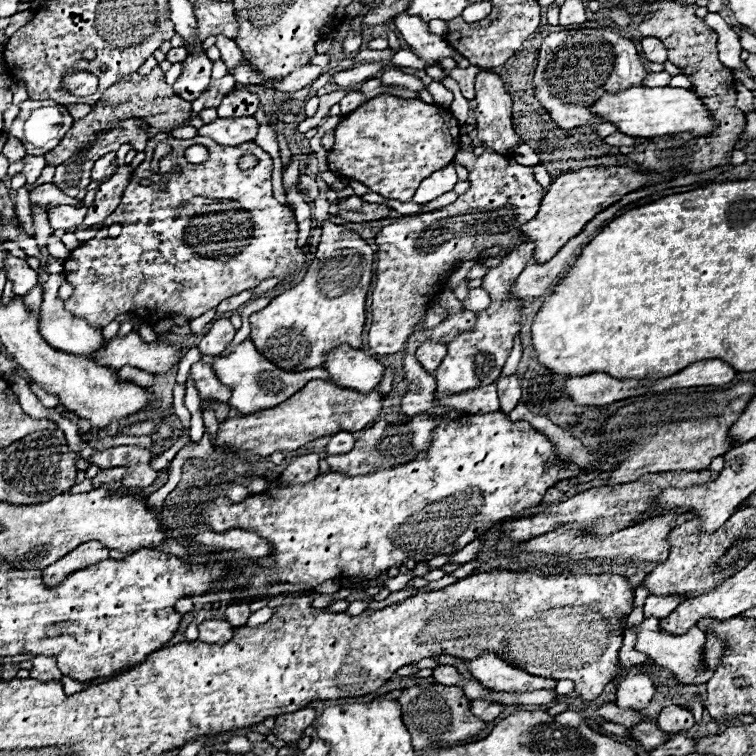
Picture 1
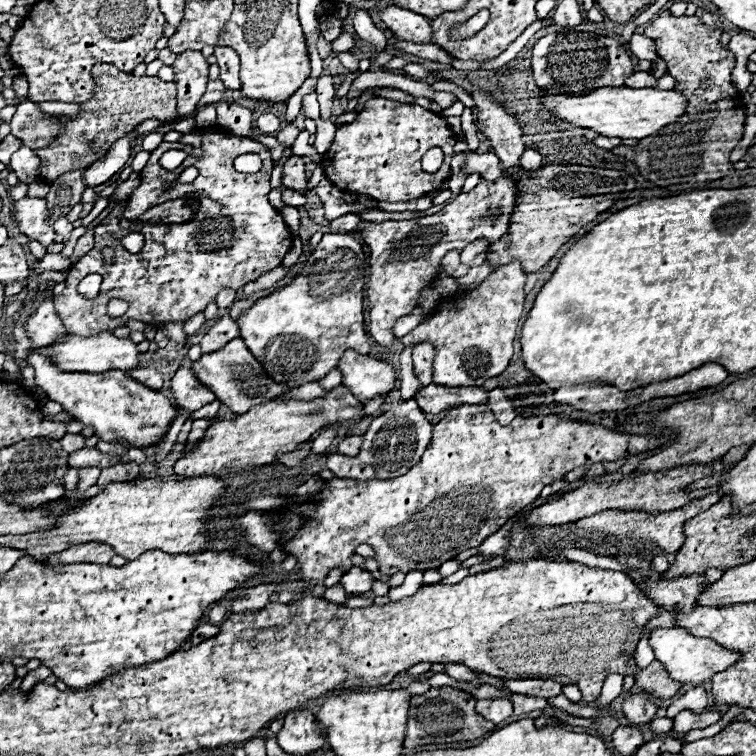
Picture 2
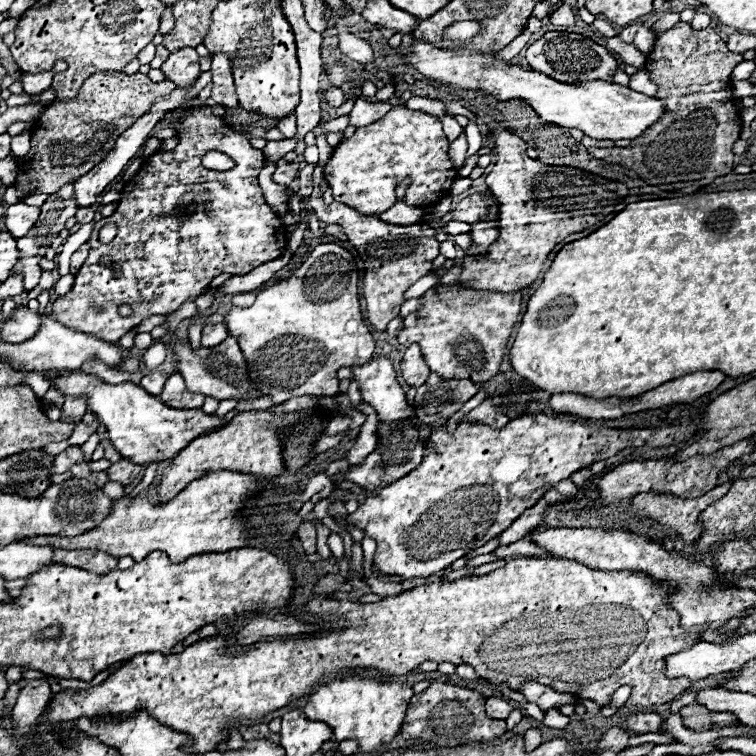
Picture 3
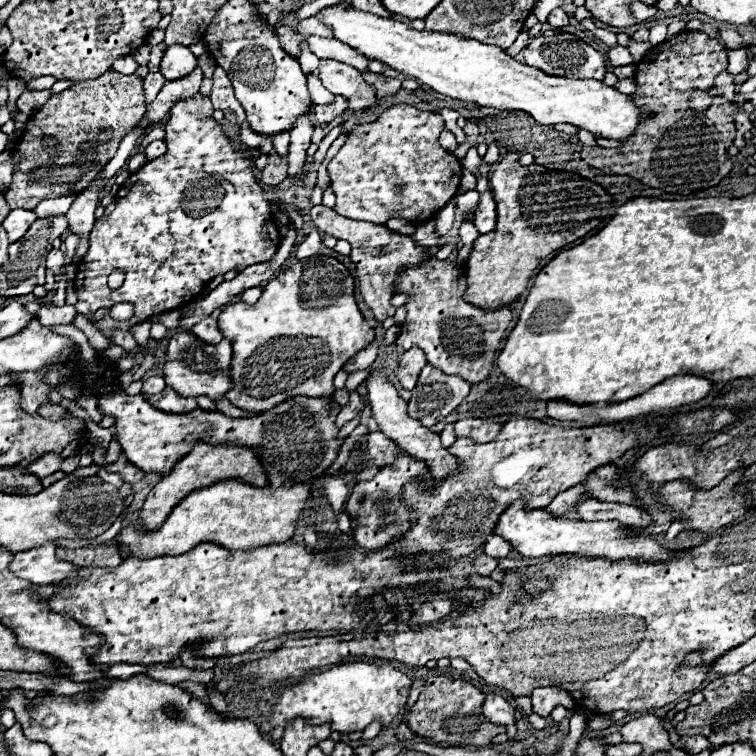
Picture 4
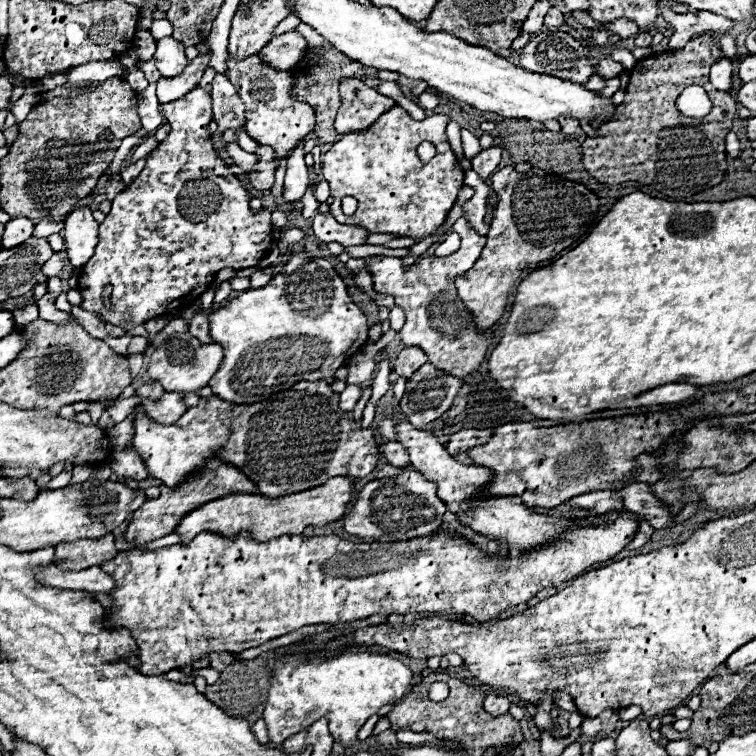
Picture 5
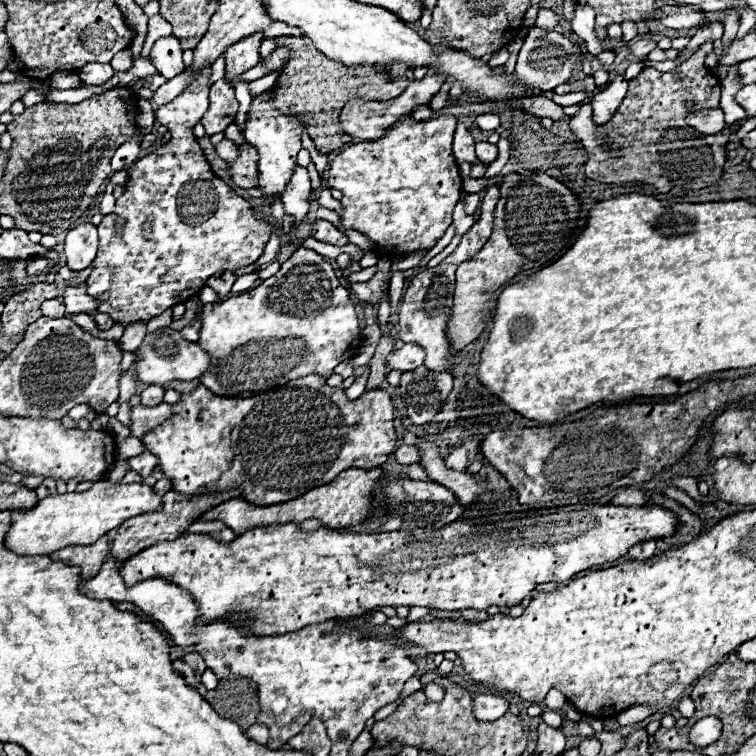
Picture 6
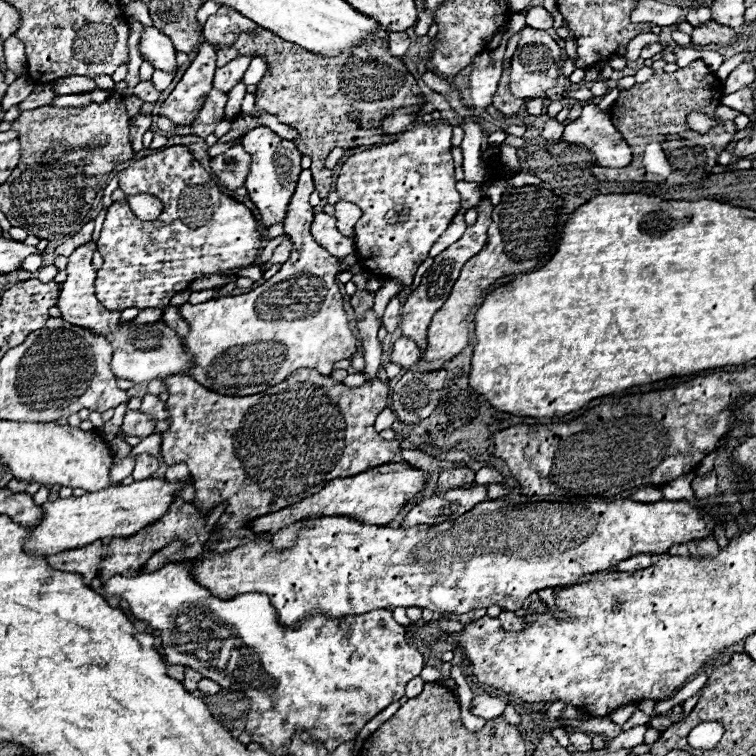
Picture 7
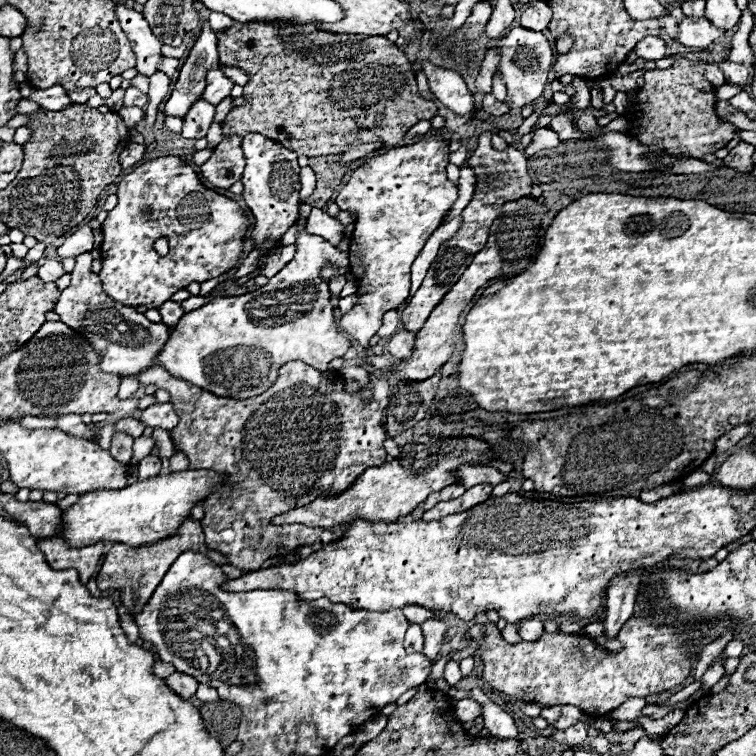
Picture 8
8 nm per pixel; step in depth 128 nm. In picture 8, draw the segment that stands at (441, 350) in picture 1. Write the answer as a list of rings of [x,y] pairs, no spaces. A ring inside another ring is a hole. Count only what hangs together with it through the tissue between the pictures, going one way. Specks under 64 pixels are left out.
[[[404,328],[394,332],[390,342],[388,342],[388,352],[396,360],[408,358],[412,354],[412,348],[414,348],[414,334],[410,334],[410,330],[404,330]]]

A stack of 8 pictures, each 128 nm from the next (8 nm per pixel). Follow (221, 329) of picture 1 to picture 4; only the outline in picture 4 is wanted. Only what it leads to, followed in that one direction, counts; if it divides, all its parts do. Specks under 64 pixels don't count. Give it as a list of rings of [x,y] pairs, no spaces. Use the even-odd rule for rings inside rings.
[[[212,316],[200,320],[200,322],[192,328],[192,332],[194,332],[194,336],[198,336],[200,340],[204,340],[204,342],[208,342],[208,344],[218,344],[218,342],[222,340],[222,334],[220,334],[220,330],[218,330],[218,324],[216,324],[216,320],[214,320]]]

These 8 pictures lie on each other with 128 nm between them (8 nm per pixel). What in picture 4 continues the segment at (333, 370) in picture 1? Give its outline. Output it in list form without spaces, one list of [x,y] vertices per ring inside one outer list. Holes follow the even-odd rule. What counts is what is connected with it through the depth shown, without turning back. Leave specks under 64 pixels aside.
[[[380,372],[372,374],[366,380],[366,386],[368,386],[368,404],[372,408],[372,416],[380,424],[380,432],[384,432],[388,438],[396,440],[398,446],[402,450],[406,450],[412,458],[426,462],[432,476],[436,478],[438,486],[442,484],[442,478],[446,478],[446,474],[454,474],[454,470],[458,470],[458,460],[440,444],[440,436],[430,432],[430,428],[420,426],[420,422],[414,422],[414,418],[408,416],[406,402],[398,396],[398,390],[388,382],[388,378],[384,374],[380,374]]]

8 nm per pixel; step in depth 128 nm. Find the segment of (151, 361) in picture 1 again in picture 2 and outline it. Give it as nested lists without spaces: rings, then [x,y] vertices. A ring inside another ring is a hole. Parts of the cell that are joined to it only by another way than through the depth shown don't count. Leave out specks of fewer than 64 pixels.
[[[102,332],[102,334],[90,336],[90,338],[80,338],[80,336],[70,334],[66,338],[52,342],[50,346],[42,346],[38,350],[42,350],[42,354],[46,354],[60,370],[66,370],[66,372],[90,372],[90,374],[102,374],[106,370],[128,372],[140,364],[140,352],[136,350],[136,344],[128,338],[126,340],[116,338],[110,332]]]

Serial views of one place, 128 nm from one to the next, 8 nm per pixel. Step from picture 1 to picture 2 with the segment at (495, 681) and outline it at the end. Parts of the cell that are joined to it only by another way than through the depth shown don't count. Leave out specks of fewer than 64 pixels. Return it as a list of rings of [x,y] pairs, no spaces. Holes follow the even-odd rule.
[[[506,680],[506,688],[510,688],[514,694],[536,698],[554,698],[562,694],[562,686],[552,680]]]

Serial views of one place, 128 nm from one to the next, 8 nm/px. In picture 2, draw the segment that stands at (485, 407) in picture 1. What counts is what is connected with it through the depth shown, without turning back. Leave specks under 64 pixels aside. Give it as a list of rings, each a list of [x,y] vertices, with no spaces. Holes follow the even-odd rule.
[[[432,382],[430,386],[418,390],[414,398],[420,406],[420,410],[426,416],[436,416],[444,410],[450,410],[454,406],[462,404],[486,404],[488,402],[488,392],[482,388],[470,388],[470,386],[438,386]]]

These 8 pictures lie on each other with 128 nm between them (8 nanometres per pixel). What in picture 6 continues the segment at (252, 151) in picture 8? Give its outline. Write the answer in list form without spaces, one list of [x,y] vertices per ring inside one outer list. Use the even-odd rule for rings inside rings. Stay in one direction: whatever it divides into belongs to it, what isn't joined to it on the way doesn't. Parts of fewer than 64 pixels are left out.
[[[270,90],[262,92],[260,96],[256,96],[250,104],[250,112],[248,112],[248,122],[246,122],[246,144],[254,146],[258,150],[258,186],[264,194],[266,204],[272,204],[276,198],[282,198],[286,184],[290,182],[292,174],[294,174],[294,166],[296,164],[296,156],[302,148],[298,134],[304,130],[306,126],[302,126],[302,122],[294,116],[284,116],[280,112],[274,110],[272,106],[272,96]]]

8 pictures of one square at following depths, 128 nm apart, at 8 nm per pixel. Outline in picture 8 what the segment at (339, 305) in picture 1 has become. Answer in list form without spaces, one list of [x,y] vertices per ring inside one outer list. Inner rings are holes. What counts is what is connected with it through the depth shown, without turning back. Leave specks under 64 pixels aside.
[[[308,166],[300,168],[300,184],[302,184],[300,198],[304,200],[304,198],[308,198],[308,196],[314,192],[314,188],[316,188],[316,178],[314,178],[312,168],[308,168]],[[298,220],[298,230],[300,236],[296,240],[296,256],[292,262],[286,264],[270,282],[262,288],[258,288],[258,298],[256,290],[242,294],[242,296],[218,296],[212,298],[208,304],[186,312],[178,326],[172,328],[170,338],[166,346],[160,350],[156,364],[168,370],[172,376],[182,378],[192,382],[194,386],[214,392],[216,396],[228,396],[234,400],[246,400],[250,396],[258,396],[264,390],[268,390],[278,374],[278,368],[290,360],[302,360],[304,364],[326,372],[328,362],[334,358],[342,358],[348,348],[350,348],[350,338],[334,324],[332,316],[332,302],[330,302],[330,292],[328,284],[320,278],[320,270],[326,262],[350,268],[348,264],[348,254],[338,252],[330,242],[318,236],[306,234],[306,220]]]

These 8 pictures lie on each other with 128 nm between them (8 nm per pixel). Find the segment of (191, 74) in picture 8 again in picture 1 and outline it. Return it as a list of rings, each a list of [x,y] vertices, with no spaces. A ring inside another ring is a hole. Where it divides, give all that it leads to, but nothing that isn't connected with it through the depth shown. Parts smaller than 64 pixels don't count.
[[[162,132],[148,140],[144,152],[146,160],[136,168],[134,176],[144,176],[150,184],[142,186],[138,180],[132,180],[120,206],[106,218],[110,226],[122,224],[122,234],[108,238],[108,226],[104,226],[96,238],[78,246],[64,262],[66,280],[74,286],[74,294],[64,302],[64,308],[76,318],[86,318],[94,328],[104,328],[126,312],[140,316],[144,324],[156,324],[174,314],[194,320],[222,300],[256,288],[266,278],[280,276],[288,282],[304,266],[308,246],[296,246],[298,226],[294,214],[274,200],[270,182],[272,158],[256,142],[222,146],[208,136],[176,140]],[[158,144],[170,144],[172,150],[160,160],[158,174],[152,174],[150,162]],[[194,144],[208,148],[210,156],[206,162],[186,162],[184,152]],[[246,152],[256,154],[260,160],[256,168],[242,172],[238,158]],[[174,166],[180,166],[182,172],[172,172]],[[160,178],[168,178],[168,188],[162,188]],[[208,198],[236,200],[240,206],[234,206],[234,210],[226,206],[226,212],[212,214],[222,202],[208,204]],[[180,204],[184,216],[172,216],[172,210],[180,208]],[[246,212],[252,212],[252,216]],[[88,278],[96,280],[88,282]]]

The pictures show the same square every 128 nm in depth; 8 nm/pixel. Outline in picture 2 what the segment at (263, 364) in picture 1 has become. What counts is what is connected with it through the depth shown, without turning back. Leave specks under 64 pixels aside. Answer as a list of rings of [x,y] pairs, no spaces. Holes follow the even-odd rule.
[[[242,338],[230,340],[222,350],[216,350],[214,354],[202,354],[200,360],[192,362],[192,370],[194,370],[194,376],[200,380],[200,384],[212,390],[222,404],[226,404],[232,412],[238,412],[238,414],[244,414],[250,408],[264,404],[288,390],[286,386],[280,386],[274,380],[266,378],[266,372],[262,370],[258,360],[252,356],[252,352],[246,348]],[[334,368],[334,370],[330,370],[318,384],[322,384],[322,388],[326,388],[326,390],[332,390],[334,386],[342,384],[342,372],[340,372],[338,368]]]

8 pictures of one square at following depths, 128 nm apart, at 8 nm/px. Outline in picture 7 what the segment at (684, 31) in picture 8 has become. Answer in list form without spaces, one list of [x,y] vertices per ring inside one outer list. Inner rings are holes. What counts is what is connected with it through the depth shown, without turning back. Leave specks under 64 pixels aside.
[[[712,20],[712,22],[706,22],[706,24],[694,26],[692,44],[696,44],[696,46],[706,46],[706,44],[734,46],[736,44],[736,32],[728,26],[722,26],[722,24]]]

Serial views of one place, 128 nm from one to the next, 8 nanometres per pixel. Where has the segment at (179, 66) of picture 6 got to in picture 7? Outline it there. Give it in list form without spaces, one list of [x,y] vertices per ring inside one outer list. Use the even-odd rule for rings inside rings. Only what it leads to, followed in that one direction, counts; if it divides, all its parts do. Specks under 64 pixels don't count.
[[[144,26],[138,50],[144,60],[148,60],[156,70],[176,72],[176,50],[166,34],[152,26]]]

